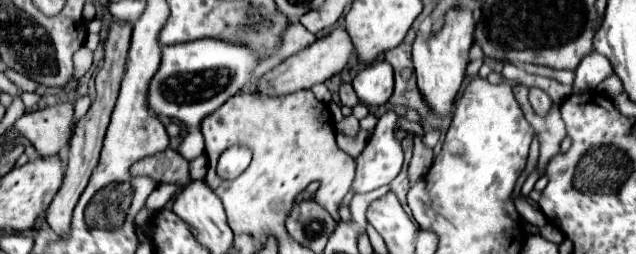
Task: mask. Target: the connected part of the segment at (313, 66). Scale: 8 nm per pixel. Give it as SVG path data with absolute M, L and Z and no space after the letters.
M334 29L328 35L316 39L314 45L284 59L280 65L264 73L256 83L256 93L264 93L268 97L280 97L280 95L288 95L300 89L310 89L312 85L324 83L332 75L340 73L352 55L354 55L354 49L352 49L352 43L348 41L348 33L344 29Z

